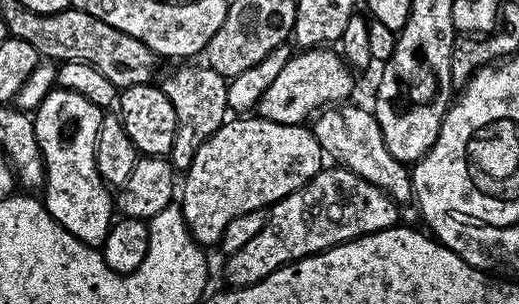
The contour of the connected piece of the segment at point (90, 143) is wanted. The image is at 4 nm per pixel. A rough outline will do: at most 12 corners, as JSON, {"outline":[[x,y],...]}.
{"outline":[[60,86],[33,112],[47,212],[102,248],[117,211],[97,173],[104,108]]}

